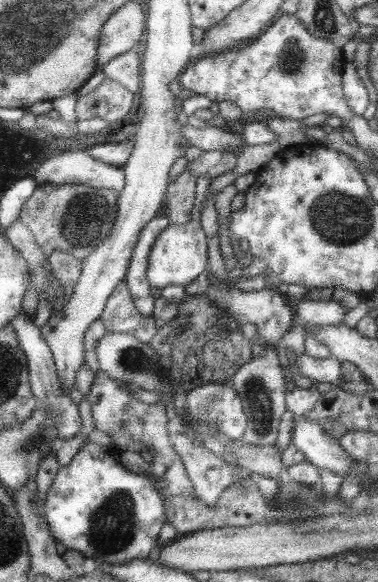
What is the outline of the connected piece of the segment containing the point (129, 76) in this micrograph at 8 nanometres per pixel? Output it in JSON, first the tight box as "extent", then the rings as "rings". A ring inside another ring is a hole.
{"extent":[102,48,139,94],"rings":[[[137,48],[114,56],[102,70],[105,80],[111,80],[125,88],[125,92],[137,94],[139,84],[139,56]]]}

